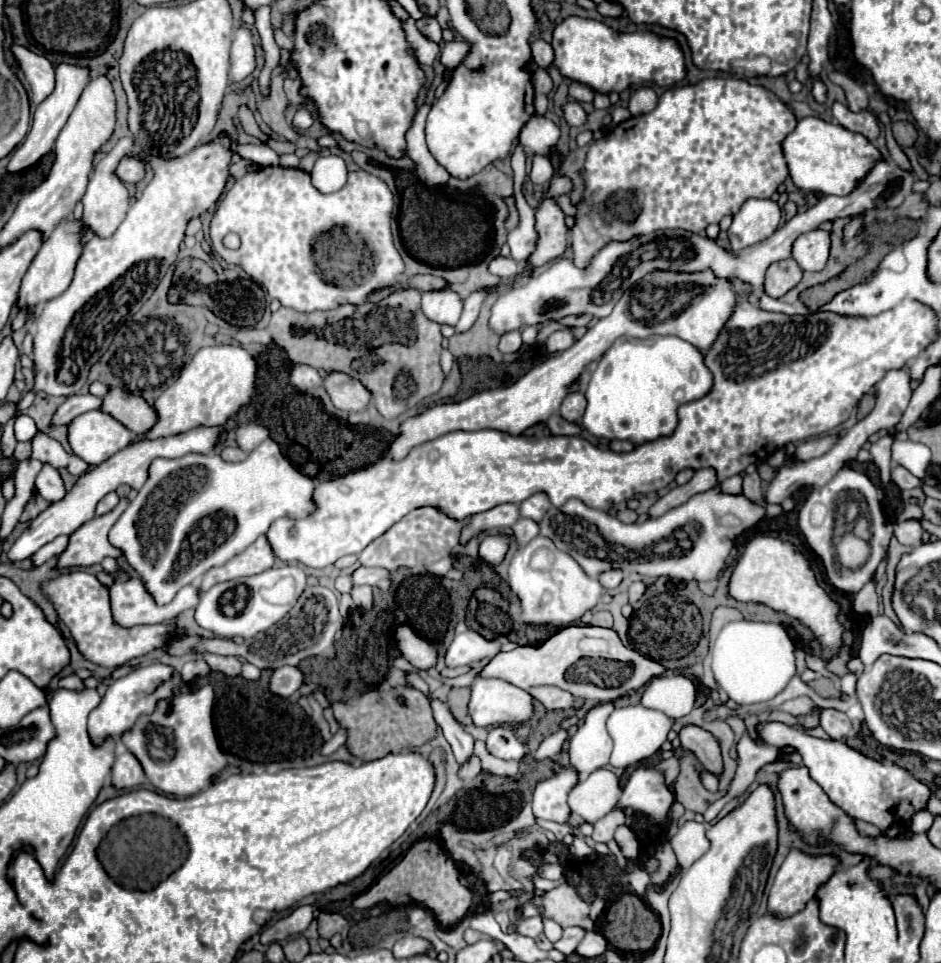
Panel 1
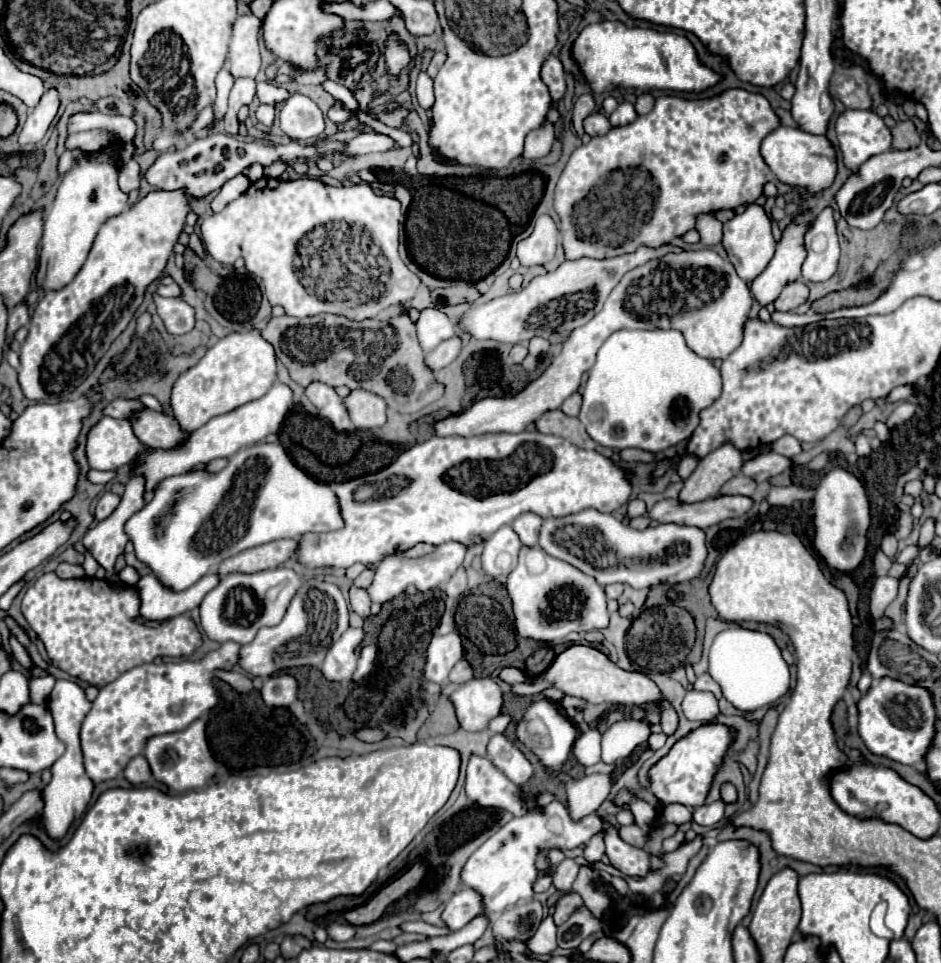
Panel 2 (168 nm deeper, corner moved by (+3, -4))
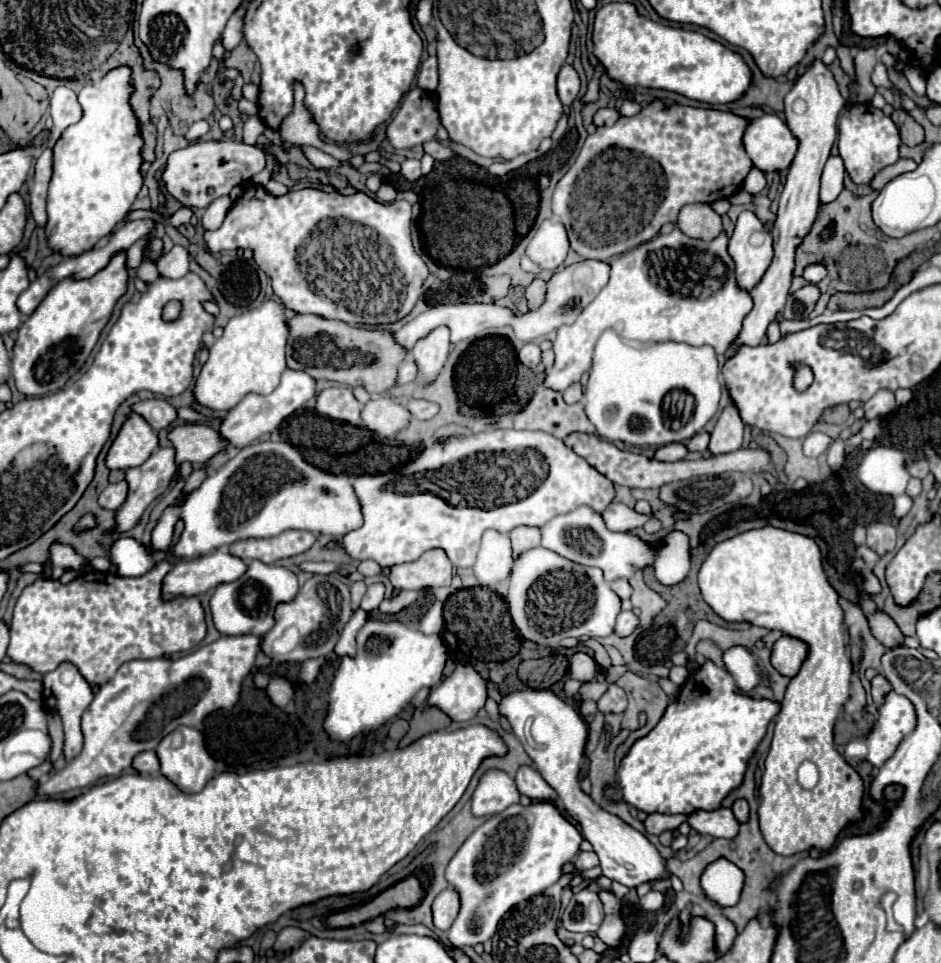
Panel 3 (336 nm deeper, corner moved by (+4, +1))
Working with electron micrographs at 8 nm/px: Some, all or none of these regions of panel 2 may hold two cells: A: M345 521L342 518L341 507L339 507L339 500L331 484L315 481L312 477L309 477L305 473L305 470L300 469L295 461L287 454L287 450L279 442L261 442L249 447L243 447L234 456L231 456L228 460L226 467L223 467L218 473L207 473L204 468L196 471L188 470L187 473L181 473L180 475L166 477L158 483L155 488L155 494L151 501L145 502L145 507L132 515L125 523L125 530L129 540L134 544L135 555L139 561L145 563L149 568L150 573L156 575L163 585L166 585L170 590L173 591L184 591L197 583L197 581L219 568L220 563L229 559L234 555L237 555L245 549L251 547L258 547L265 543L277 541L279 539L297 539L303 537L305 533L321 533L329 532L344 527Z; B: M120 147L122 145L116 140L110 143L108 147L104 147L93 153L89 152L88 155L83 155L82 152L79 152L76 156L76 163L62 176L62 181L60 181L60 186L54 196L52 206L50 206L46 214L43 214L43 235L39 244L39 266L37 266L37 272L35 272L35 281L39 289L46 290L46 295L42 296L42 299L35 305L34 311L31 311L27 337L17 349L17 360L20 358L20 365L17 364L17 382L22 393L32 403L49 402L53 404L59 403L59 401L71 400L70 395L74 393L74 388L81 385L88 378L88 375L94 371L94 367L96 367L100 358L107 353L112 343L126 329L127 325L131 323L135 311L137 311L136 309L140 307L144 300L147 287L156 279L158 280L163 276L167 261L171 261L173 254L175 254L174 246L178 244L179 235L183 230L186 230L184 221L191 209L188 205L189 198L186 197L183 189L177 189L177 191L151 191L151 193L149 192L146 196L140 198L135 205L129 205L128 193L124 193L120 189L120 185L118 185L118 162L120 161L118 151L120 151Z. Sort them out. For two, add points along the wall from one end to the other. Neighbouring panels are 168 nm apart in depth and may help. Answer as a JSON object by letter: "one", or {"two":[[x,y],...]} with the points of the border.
{"A":"one","B":{"two":[[129,205],[99,228],[87,257],[73,278],[58,289],[46,291]]}}

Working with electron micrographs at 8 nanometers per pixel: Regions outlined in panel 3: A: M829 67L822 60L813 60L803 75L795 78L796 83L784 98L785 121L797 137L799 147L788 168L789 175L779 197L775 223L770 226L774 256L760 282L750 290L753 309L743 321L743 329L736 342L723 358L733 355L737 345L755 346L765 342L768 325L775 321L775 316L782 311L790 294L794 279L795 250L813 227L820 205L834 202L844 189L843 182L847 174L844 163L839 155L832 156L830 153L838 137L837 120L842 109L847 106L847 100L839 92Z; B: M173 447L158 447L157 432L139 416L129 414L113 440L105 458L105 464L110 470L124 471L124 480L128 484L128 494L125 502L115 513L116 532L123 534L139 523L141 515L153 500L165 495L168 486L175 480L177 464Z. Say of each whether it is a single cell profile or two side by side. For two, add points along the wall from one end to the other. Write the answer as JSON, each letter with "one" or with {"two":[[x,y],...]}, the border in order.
{"A":{"two":[[830,155],[826,159],[819,178],[820,204]]},"B":{"two":[[158,448],[144,461],[138,465],[128,467],[124,471]]}}

